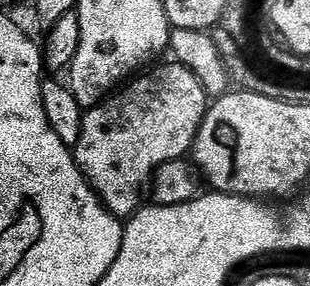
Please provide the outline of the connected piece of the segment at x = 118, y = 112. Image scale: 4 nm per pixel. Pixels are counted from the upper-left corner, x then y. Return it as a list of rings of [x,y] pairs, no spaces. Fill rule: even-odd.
[[[171,63],[164,64],[153,72],[145,71],[137,75],[131,82],[125,83],[119,90],[113,91],[107,98],[85,111],[82,134],[74,146],[76,164],[100,201],[117,218],[130,217],[141,207],[143,200],[140,199],[143,196],[145,199],[146,189],[152,183],[152,174],[158,170],[158,166],[162,166],[162,162],[182,160],[191,153],[202,118],[208,112],[210,97],[202,82],[198,82],[198,78],[194,78],[192,71],[183,64]]]

